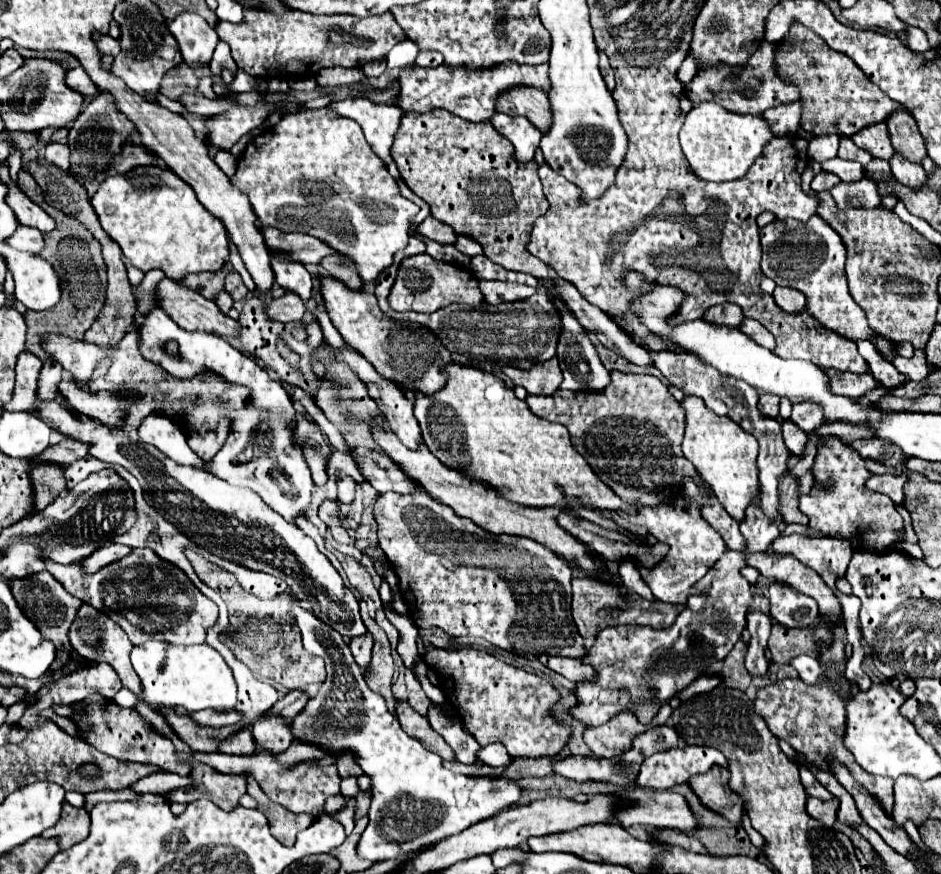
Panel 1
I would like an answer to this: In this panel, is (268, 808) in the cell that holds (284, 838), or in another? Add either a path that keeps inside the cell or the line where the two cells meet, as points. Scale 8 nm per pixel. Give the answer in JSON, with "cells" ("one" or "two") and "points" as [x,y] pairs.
{"cells":"one","points":[[282,822]]}

